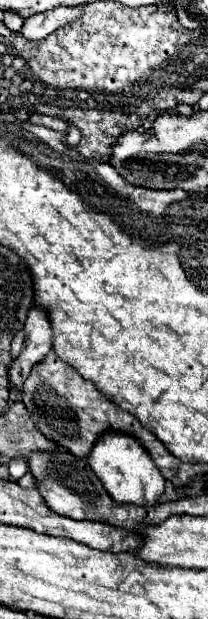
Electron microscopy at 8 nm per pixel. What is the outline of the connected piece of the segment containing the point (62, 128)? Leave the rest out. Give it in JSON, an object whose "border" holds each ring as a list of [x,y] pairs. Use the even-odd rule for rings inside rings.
{"border":[[[31,114],[29,122],[31,124],[39,124],[39,126],[47,126],[47,128],[51,128],[55,132],[61,132],[61,134],[67,134],[67,130],[69,130],[69,122],[67,120],[45,116],[45,114]]]}

